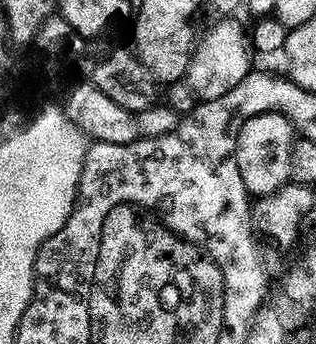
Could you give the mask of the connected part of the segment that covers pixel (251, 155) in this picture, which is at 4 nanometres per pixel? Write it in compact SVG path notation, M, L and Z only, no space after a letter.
M281 112L261 114L245 122L237 142L237 166L241 166L241 182L247 189L248 196L272 196L292 183L293 146L296 139L295 127L291 125L289 117Z

